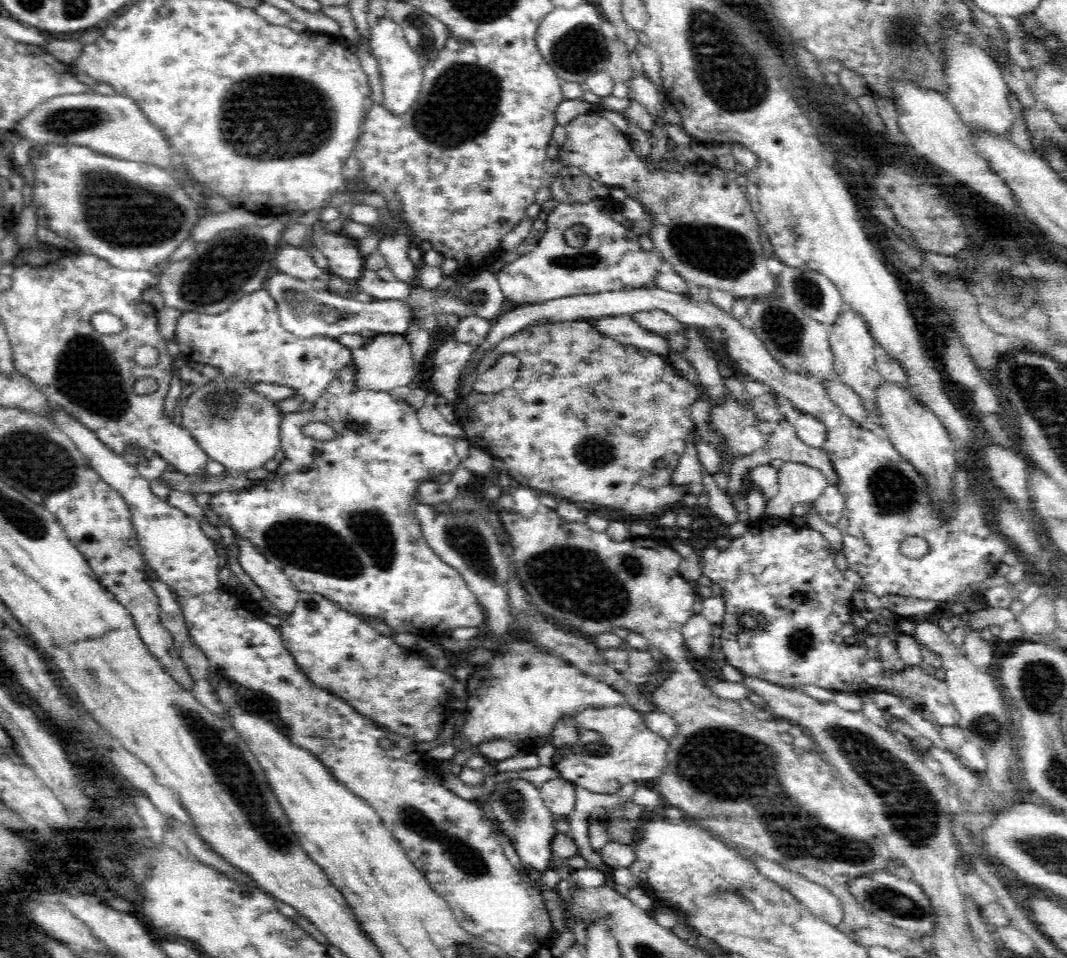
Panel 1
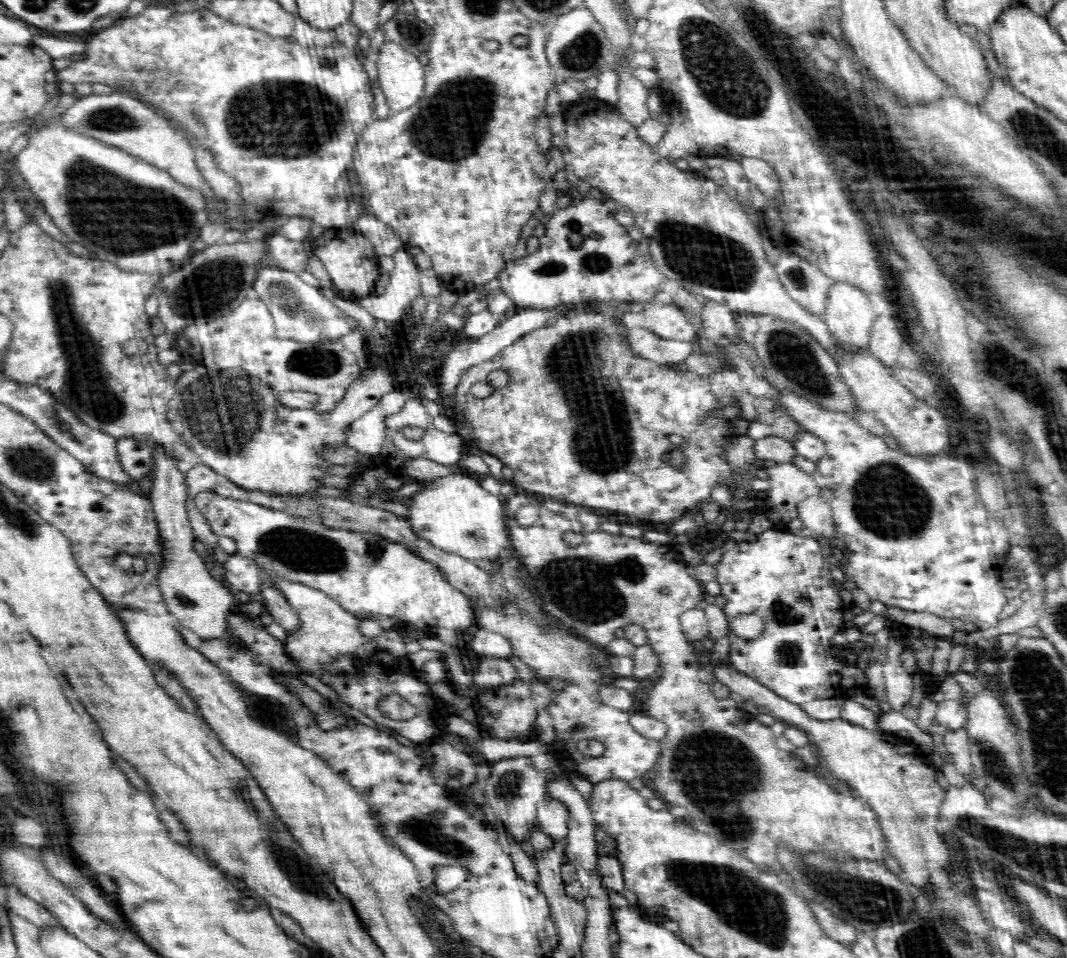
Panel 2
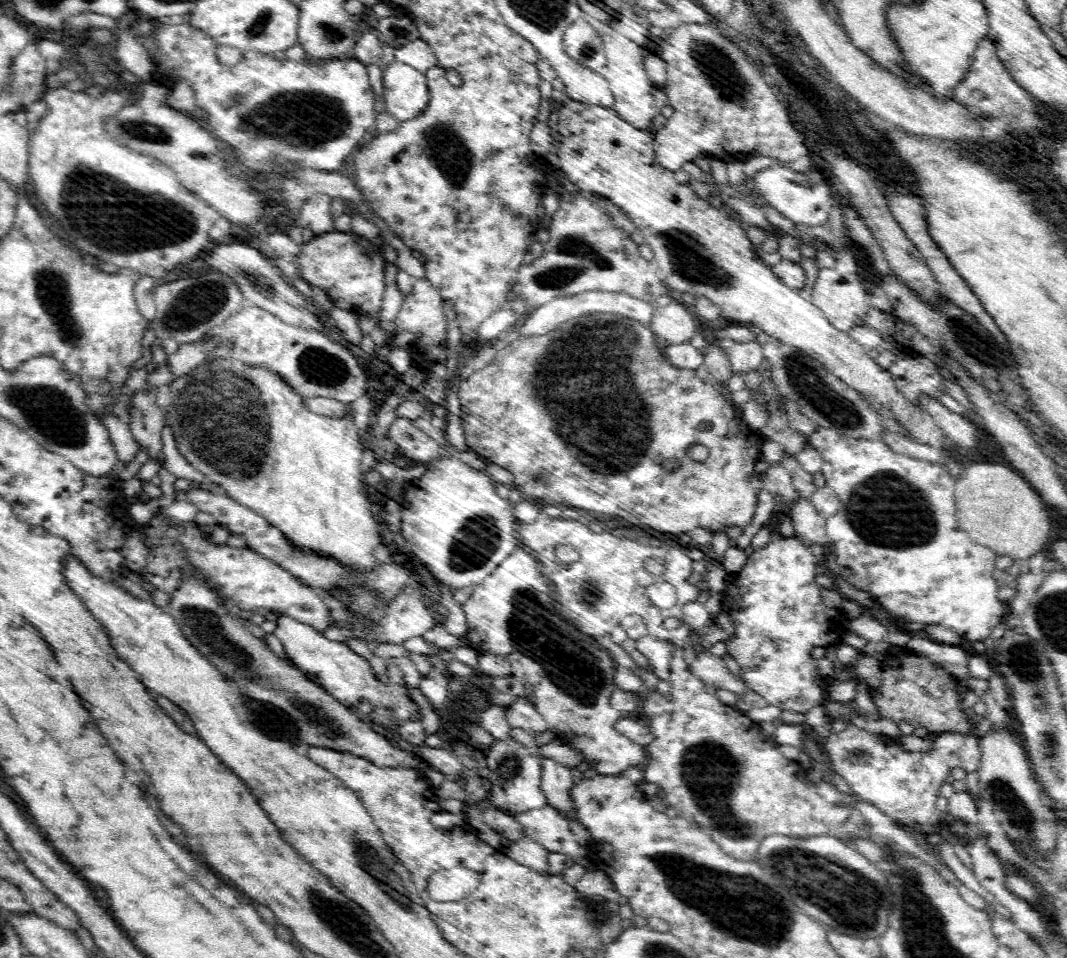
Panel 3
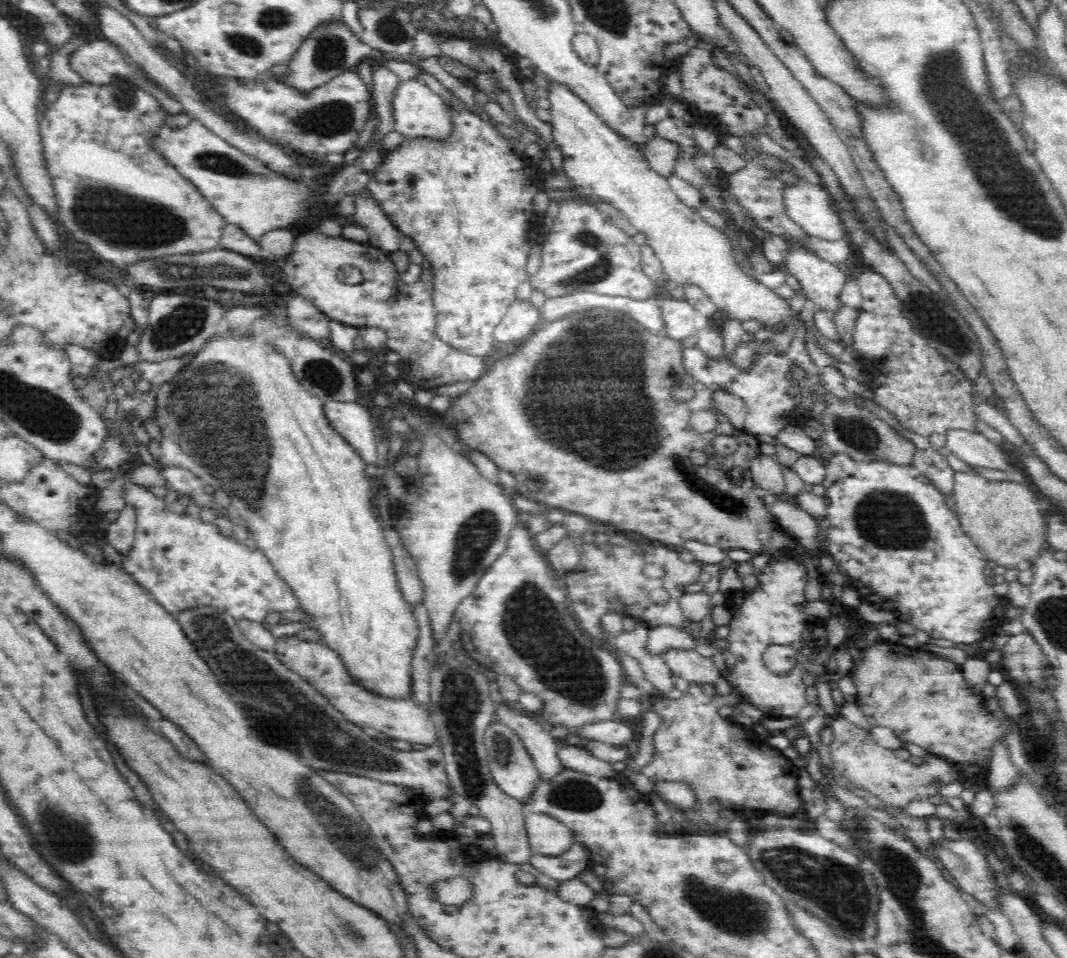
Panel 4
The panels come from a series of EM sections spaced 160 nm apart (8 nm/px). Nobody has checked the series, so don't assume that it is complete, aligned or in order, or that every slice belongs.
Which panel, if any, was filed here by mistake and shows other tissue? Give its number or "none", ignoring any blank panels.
none

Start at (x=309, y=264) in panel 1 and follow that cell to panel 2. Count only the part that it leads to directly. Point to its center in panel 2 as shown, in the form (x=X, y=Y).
(x=289, y=254)

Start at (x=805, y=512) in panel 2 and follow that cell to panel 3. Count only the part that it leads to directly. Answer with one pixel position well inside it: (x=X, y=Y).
(x=811, y=527)

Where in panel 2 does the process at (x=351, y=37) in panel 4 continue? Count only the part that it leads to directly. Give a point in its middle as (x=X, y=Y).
(x=325, y=0)

